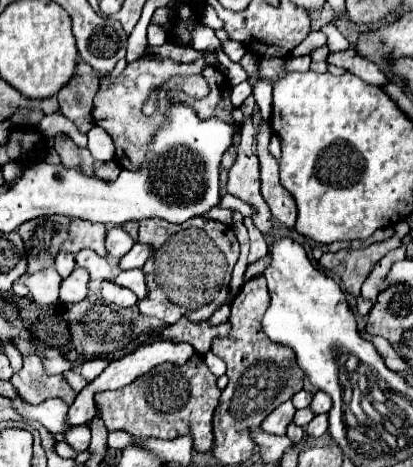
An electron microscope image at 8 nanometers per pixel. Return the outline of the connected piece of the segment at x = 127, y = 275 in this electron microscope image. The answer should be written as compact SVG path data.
M131 269L131 271L121 271L115 279L117 285L131 289L139 299L143 299L147 295L147 285L145 285L145 277L141 269Z

